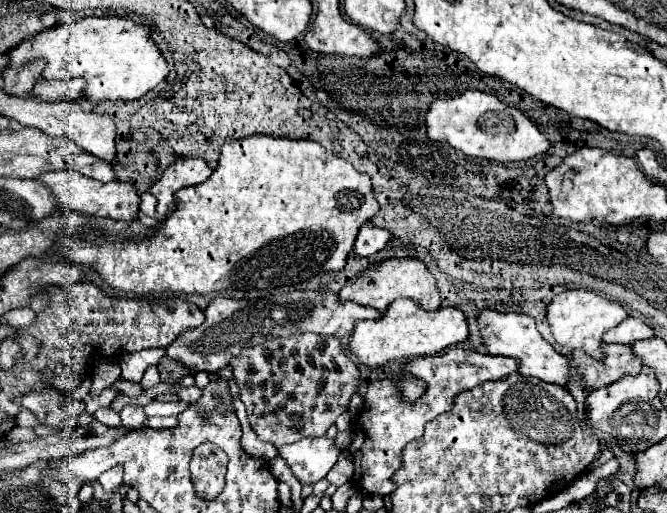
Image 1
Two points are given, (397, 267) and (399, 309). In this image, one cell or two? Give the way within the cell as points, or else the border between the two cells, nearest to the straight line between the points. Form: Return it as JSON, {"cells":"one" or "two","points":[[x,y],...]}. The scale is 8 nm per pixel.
{"cells":"two","points":[[385,313],[388,306],[394,300],[404,298],[413,298],[422,308],[431,311],[441,307]]}

